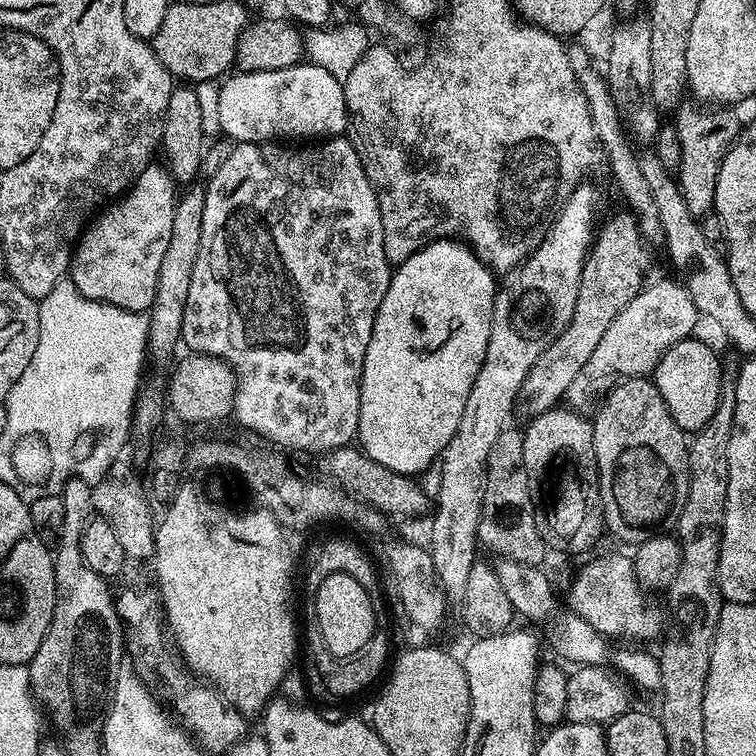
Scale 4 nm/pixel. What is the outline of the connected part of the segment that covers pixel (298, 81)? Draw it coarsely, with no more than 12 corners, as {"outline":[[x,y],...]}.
{"outline":[[322,66],[229,75],[218,88],[232,142],[336,138],[344,85]]}

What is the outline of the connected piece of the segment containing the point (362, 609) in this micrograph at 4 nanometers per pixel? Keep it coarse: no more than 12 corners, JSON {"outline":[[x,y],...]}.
{"outline":[[350,574],[315,585],[316,628],[337,661],[378,630],[370,594]]}

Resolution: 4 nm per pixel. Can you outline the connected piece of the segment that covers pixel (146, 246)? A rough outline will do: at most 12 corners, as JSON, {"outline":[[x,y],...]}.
{"outline":[[148,164],[77,240],[86,298],[151,309],[178,199]]}

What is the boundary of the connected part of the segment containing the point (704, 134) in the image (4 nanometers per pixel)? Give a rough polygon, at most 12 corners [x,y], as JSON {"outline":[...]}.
{"outline":[[680,106],[678,183],[692,217],[713,211],[740,134],[732,110]]}

